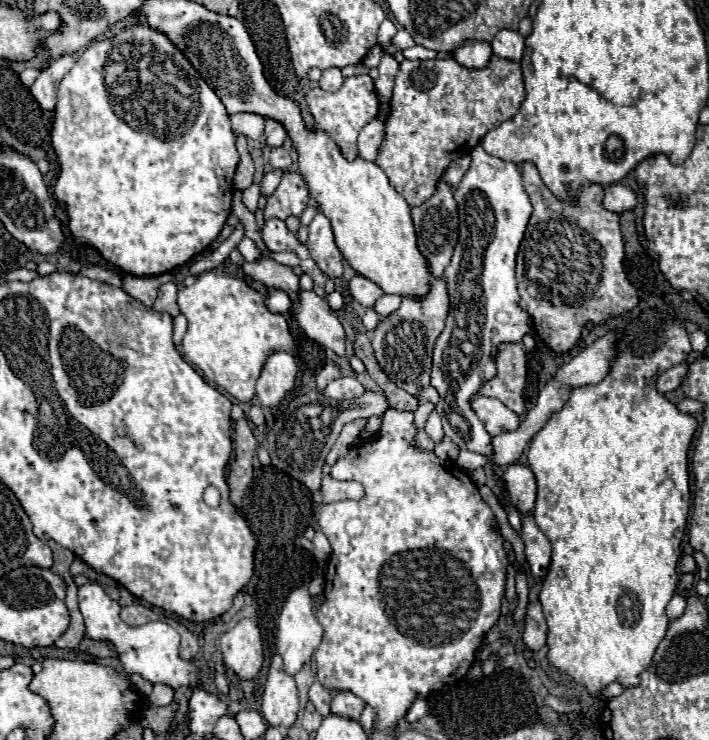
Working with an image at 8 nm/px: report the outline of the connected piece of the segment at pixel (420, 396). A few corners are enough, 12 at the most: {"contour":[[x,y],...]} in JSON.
{"contour":[[432,384],[418,390],[416,400],[420,404],[438,404],[436,388]]}

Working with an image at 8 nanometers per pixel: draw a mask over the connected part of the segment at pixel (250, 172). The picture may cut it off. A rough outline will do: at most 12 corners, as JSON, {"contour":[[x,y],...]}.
{"contour":[[236,136],[240,164],[234,186],[246,190],[254,178],[254,164],[244,136]]}

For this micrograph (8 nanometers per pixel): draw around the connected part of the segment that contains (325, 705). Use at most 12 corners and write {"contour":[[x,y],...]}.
{"contour":[[320,682],[310,686],[310,702],[322,716],[330,714],[330,690]]}

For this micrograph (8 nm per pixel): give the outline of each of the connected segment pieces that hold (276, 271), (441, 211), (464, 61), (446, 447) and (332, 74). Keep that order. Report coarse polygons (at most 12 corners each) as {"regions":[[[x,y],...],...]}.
{"regions":[[[270,256],[244,262],[242,270],[268,288],[298,300],[298,276]],[[452,188],[412,208],[418,250],[440,278],[458,242]],[[466,42],[452,58],[466,68],[484,68],[492,56],[488,42]],[[448,437],[435,446],[438,458],[455,462],[459,447]],[[338,68],[322,72],[320,88],[336,92],[344,84]]]}

